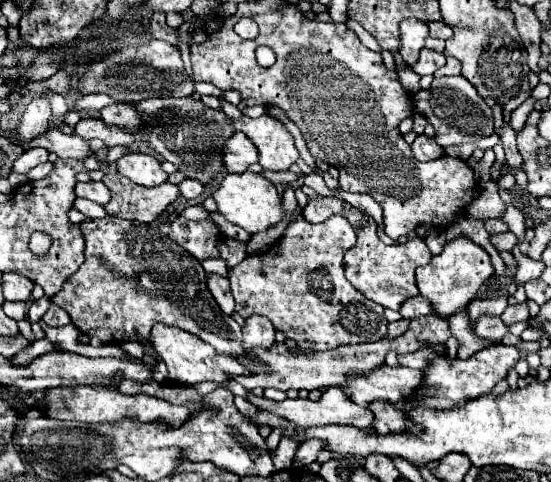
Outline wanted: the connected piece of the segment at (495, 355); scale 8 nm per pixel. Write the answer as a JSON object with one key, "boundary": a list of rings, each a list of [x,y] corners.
{"boundary":[[[495,345],[489,349],[483,349],[469,359],[449,359],[449,357],[435,357],[431,365],[423,371],[427,375],[427,387],[423,387],[423,395],[419,395],[419,403],[411,405],[423,405],[433,409],[447,409],[447,407],[463,407],[467,399],[477,399],[485,393],[489,393],[501,379],[507,377],[507,369],[519,361],[519,351],[515,347],[507,345]]]}

